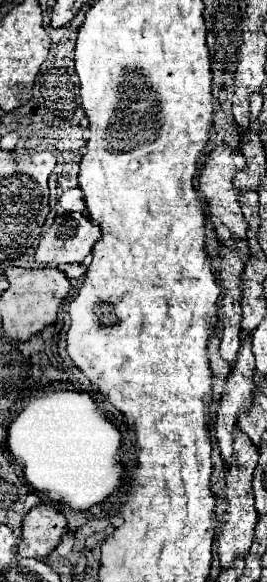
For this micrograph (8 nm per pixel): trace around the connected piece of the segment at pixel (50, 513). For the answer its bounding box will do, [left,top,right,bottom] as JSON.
[19,505,67,557]

